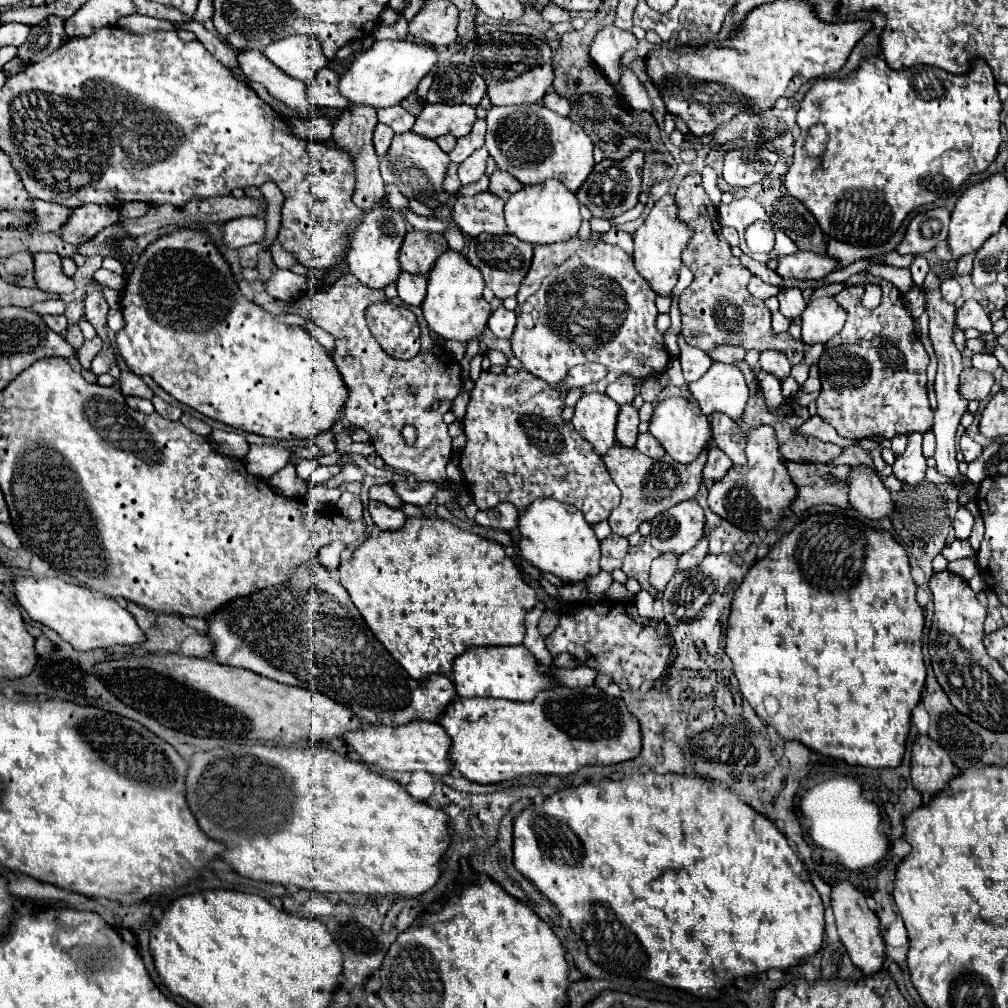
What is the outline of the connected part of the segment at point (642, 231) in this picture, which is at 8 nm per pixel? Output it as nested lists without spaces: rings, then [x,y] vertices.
[[[665,194],[663,198],[659,198],[655,202],[655,206],[651,208],[647,220],[643,222],[641,228],[637,228],[637,232],[633,234],[633,242],[635,242],[635,268],[637,272],[649,282],[649,286],[661,294],[661,296],[669,296],[673,286],[677,284],[679,278],[679,268],[681,268],[681,254],[687,248],[693,230],[679,220],[677,216],[677,200],[673,194]]]

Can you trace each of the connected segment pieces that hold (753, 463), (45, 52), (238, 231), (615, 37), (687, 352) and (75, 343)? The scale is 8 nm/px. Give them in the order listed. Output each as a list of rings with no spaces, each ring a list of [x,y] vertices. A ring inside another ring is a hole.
[[[757,426],[747,432],[747,464],[731,466],[729,472],[709,488],[709,508],[731,524],[757,532],[759,528],[771,530],[779,524],[783,512],[789,508],[795,496],[795,486],[791,476],[779,456],[779,446],[771,426]],[[735,476],[735,480],[733,480]]]
[[[47,16],[43,22],[31,26],[31,32],[27,40],[19,46],[17,56],[25,64],[31,64],[53,54],[65,40],[65,22],[59,16]]]
[[[259,216],[237,218],[225,224],[225,244],[229,248],[243,248],[249,244],[261,244],[267,234],[267,220]]]
[[[605,26],[597,32],[591,44],[591,58],[603,70],[611,84],[619,84],[619,58],[625,50],[637,46],[637,38],[631,32],[625,32],[617,26]]]
[[[681,334],[678,338],[678,345],[680,349],[679,360],[681,360],[681,368],[683,368],[685,382],[695,382],[695,380],[699,380],[699,378],[709,370],[711,358],[709,358],[705,352],[701,352],[699,348],[689,346]]]
[[[73,324],[69,330],[67,330],[67,336],[65,336],[67,340],[69,340],[69,344],[77,350],[81,344],[83,344],[83,334],[81,334],[81,328],[79,328],[79,324]]]

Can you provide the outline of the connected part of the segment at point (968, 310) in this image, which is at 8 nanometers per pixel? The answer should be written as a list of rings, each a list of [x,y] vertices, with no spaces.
[[[967,300],[963,308],[957,310],[955,324],[963,330],[975,328],[981,332],[989,332],[989,314],[983,310],[983,306],[977,300]]]

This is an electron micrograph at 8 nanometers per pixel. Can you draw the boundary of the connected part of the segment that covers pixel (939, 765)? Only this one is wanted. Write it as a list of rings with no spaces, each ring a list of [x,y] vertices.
[[[919,734],[911,752],[911,780],[923,796],[937,794],[955,776],[949,754],[927,734]]]

